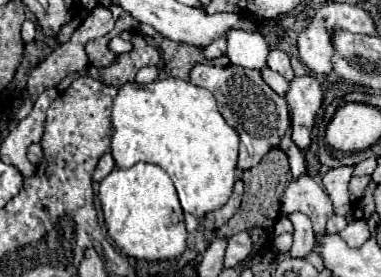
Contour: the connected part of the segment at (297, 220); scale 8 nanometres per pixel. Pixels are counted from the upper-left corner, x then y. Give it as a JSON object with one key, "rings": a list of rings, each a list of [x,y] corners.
{"rings":[[[295,212],[295,214],[289,214],[293,226],[295,226],[295,232],[293,232],[293,246],[291,246],[291,256],[295,258],[301,258],[305,254],[309,254],[313,250],[313,228],[311,228],[311,220],[309,216],[301,214],[301,212]]]}

